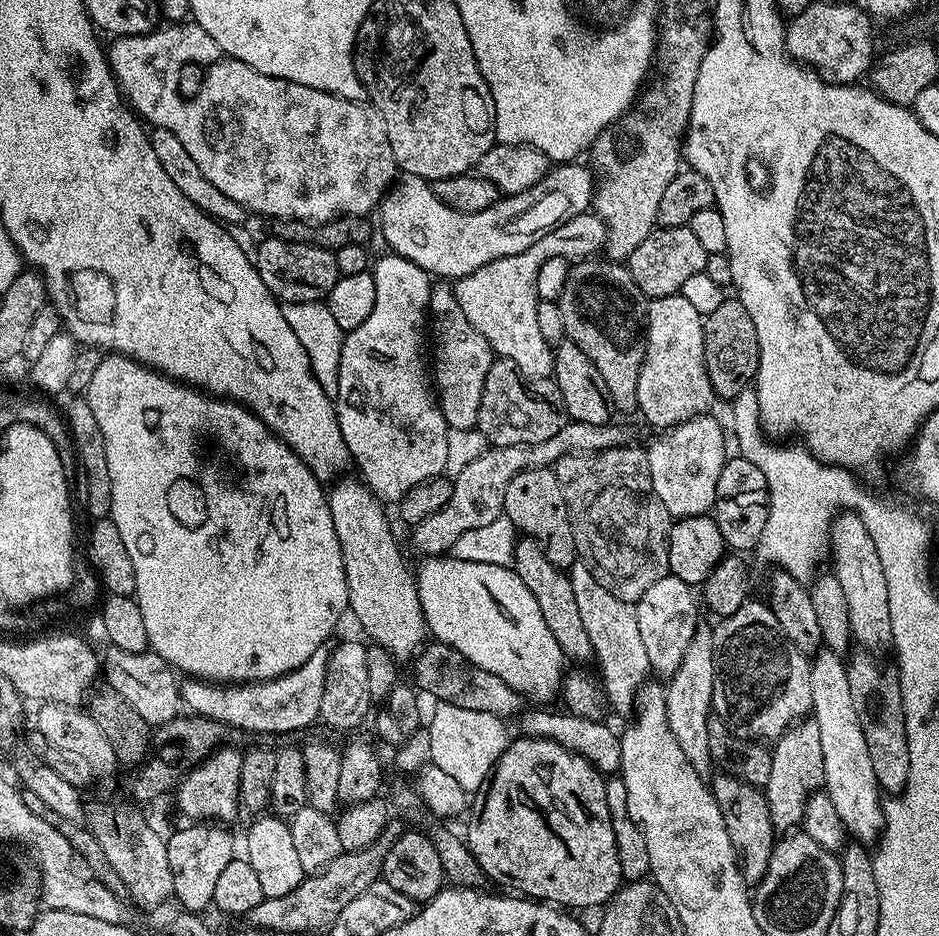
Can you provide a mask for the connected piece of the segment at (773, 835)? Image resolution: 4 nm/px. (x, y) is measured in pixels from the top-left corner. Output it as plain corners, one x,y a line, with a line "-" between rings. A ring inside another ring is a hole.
716,774
710,780
714,798
718,802
718,810
722,810
722,818
726,822
726,834
730,834
730,846
734,846
734,858
738,862
738,870
744,883
749,886
759,884
766,874
766,866
770,866
770,854
775,846
778,833
772,825
770,806
763,791
754,785
748,785
734,776

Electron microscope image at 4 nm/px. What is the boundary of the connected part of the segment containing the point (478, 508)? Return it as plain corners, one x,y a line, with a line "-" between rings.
577,420
566,423
554,438
546,438
546,442
537,444
519,444
518,446
506,446
498,448
489,447
488,451
482,453
474,462
462,470
452,480
452,493
450,502
438,510
426,522
415,525
411,529
412,540
421,553
421,557
443,556
451,553
454,542
462,538
466,530
475,530
478,526
487,526
494,522
494,518
504,515
504,495
506,486
510,486
510,478
527,468
547,468
555,465
556,461
563,456
569,456
575,452
605,452
611,448
622,448
633,443
632,432
623,428
617,422
590,426
586,422

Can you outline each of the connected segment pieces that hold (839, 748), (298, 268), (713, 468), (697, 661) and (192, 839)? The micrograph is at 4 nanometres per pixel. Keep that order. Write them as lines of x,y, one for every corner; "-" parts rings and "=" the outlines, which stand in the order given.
827,650
816,652
810,663
811,715
818,726
818,735
822,738
823,787
830,802
834,802
838,818
842,818
849,837
865,846
875,845
884,826
884,804
880,800
882,789
874,778
874,765
870,763
866,738
858,722
858,713
854,710
847,663
841,653
=
273,236
257,243
254,263
262,282
281,303
301,304
325,299
339,280
335,253
308,243
296,243
=
715,415
695,416
667,429
665,440
656,440
647,445
650,478
654,494
666,506
673,518
702,516
716,507
718,478
726,459
724,453
724,428
715,420
=
701,626
697,628
694,638
690,638
690,646
686,654
682,654
682,662
678,670
666,684
666,716
670,722
670,732
682,746
682,754
701,774
707,773
707,768
713,767
710,754
710,738
713,729
708,729
708,719
713,719
712,695
714,694
714,646
712,645
712,628
=
194,822
192,826
176,831
172,836
167,837
167,857
170,863
171,877
174,878
172,887
173,897
183,905
185,911
201,913
204,908
212,904
215,883
218,882
219,875
222,874
226,866
232,859
235,859
234,840
231,834
223,825
212,822

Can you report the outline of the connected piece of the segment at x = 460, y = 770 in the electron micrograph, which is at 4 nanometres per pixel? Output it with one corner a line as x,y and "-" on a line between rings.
437,703
432,717
427,717
426,727
430,734
431,764
438,766
447,775
453,776
465,792
474,794
485,785
500,755
508,749
510,735
501,717
482,710
464,710
461,706

